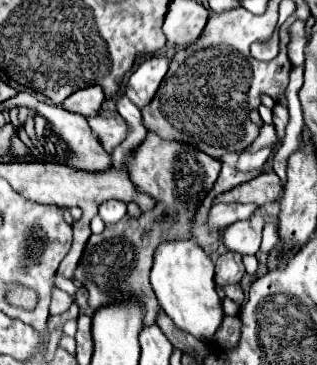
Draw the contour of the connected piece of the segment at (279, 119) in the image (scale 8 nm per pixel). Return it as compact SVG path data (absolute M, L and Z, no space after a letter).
M275 105L275 109L273 109L273 123L275 123L277 131L279 131L279 139L283 139L283 135L285 135L285 125L289 123L289 113L287 113L285 107Z

